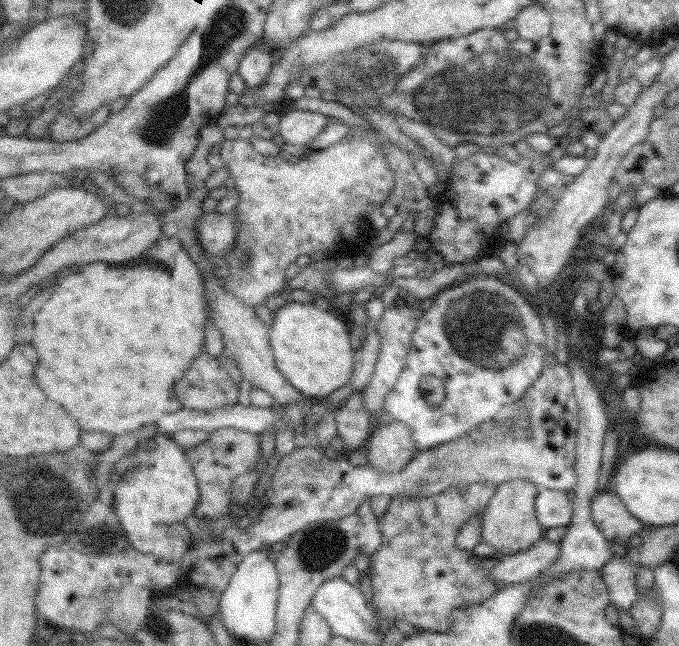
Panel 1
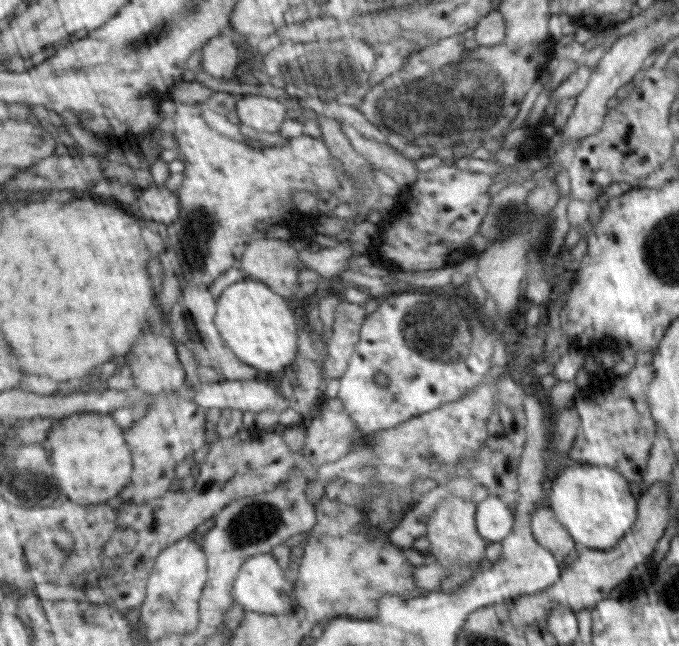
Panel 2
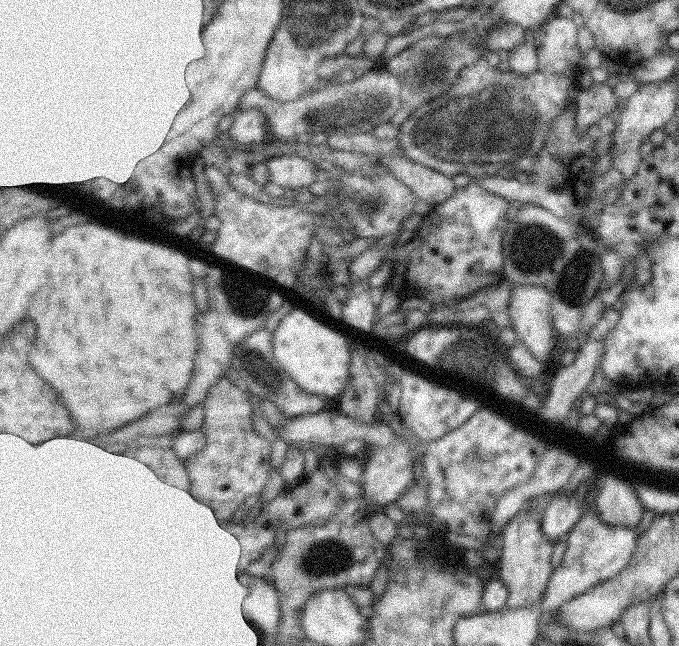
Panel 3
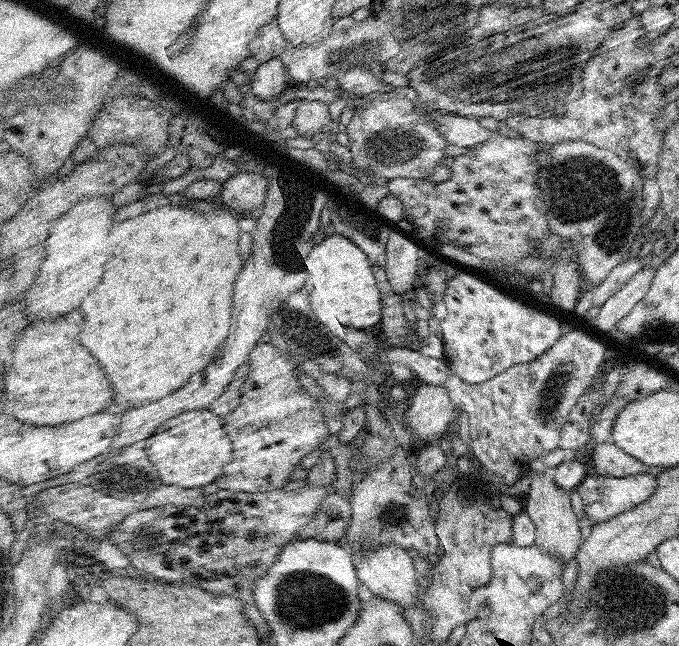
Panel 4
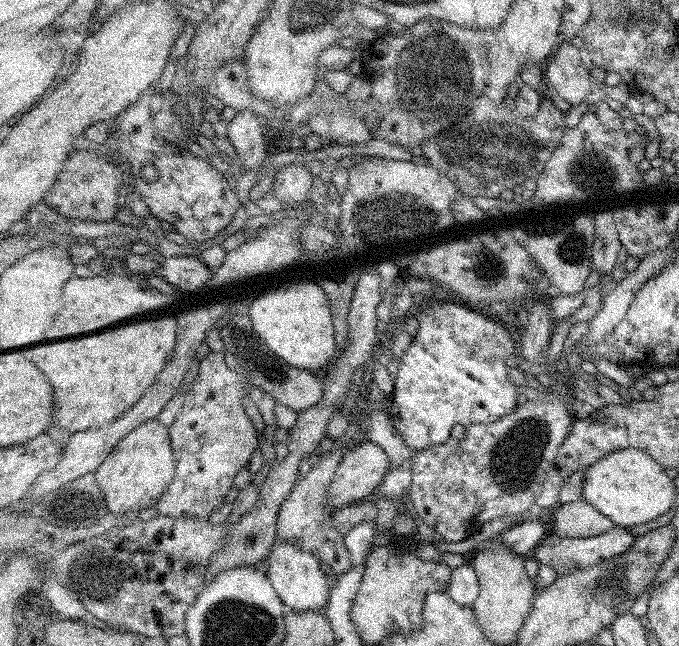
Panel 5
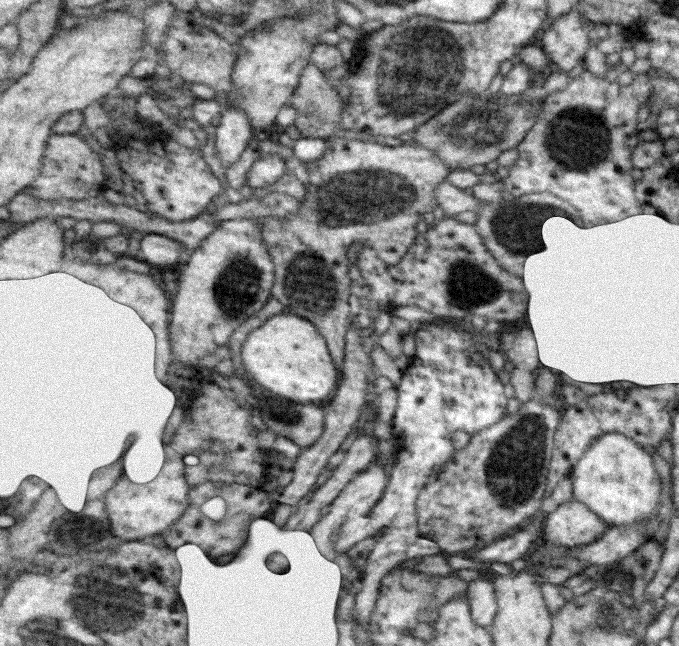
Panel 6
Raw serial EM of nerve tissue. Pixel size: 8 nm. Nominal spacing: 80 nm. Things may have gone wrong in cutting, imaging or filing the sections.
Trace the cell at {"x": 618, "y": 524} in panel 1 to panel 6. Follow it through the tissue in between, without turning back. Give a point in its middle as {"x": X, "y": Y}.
{"x": 573, "y": 525}

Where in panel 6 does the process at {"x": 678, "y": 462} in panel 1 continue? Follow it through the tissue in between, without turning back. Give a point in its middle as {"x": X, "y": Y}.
{"x": 617, "y": 480}

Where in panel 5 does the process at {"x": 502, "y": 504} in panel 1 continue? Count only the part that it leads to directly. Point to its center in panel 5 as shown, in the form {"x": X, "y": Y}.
{"x": 507, "y": 592}

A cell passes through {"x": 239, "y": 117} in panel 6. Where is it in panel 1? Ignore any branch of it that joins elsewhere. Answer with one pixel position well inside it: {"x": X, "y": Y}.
{"x": 255, "y": 66}

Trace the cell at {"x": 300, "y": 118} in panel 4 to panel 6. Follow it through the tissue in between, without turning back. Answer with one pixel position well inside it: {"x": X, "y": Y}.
{"x": 269, "y": 170}

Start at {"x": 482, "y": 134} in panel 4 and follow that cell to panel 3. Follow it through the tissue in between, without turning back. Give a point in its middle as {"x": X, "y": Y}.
{"x": 435, "y": 189}

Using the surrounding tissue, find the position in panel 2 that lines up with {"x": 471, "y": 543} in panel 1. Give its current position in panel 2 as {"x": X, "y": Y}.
{"x": 414, "y": 538}

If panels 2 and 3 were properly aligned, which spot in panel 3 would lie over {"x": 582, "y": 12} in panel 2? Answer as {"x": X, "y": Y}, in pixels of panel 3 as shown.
{"x": 611, "y": 47}

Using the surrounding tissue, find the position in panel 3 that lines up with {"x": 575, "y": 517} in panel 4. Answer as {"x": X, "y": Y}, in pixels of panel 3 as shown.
{"x": 548, "y": 583}

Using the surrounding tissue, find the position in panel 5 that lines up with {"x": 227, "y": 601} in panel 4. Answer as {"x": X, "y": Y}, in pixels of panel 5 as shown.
{"x": 166, "y": 640}

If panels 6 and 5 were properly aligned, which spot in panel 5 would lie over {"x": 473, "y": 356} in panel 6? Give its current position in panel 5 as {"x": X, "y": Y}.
{"x": 479, "y": 349}

